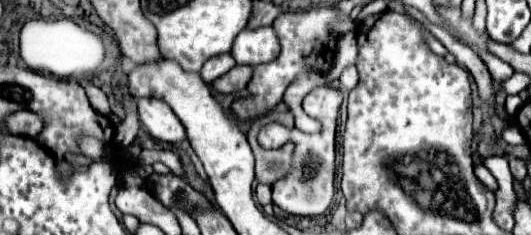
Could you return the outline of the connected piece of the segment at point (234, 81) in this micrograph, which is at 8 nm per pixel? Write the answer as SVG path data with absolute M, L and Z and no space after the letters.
M234 66L228 74L224 74L222 78L216 78L216 82L212 82L212 88L222 92L222 94L242 92L246 88L250 76L252 76L252 68L248 68L248 66Z

